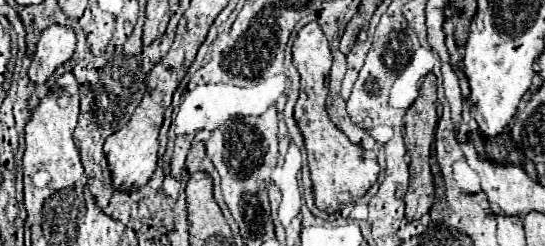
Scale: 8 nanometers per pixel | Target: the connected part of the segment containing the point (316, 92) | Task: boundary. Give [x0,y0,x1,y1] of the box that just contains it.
[292,22,380,214]

